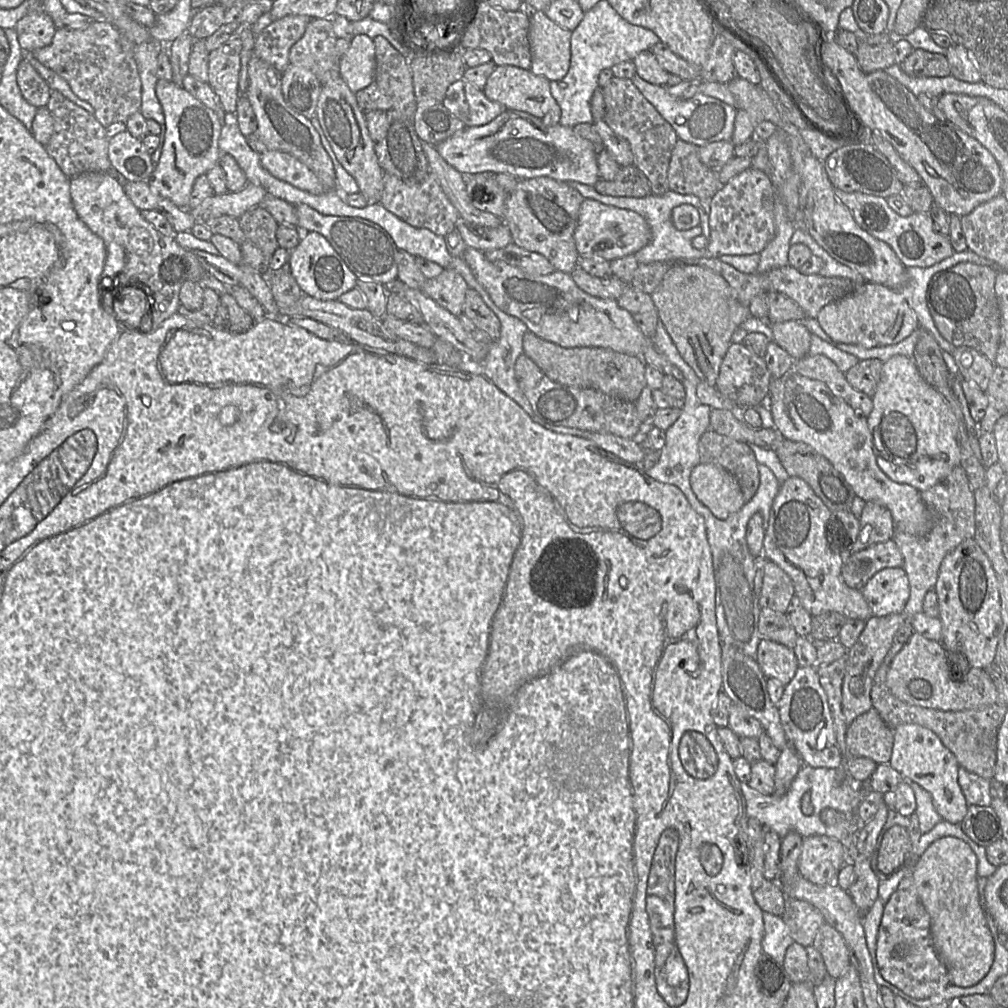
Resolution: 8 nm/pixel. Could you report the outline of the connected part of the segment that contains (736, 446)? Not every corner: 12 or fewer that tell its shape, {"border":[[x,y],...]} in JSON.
{"border":[[712,430],[698,444],[700,462],[737,480],[744,503],[759,487],[750,446]]}

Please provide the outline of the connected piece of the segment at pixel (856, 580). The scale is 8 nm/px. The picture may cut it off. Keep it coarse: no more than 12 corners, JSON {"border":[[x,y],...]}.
{"border":[[893,539],[846,553],[843,581],[861,590],[879,570],[903,566]]}

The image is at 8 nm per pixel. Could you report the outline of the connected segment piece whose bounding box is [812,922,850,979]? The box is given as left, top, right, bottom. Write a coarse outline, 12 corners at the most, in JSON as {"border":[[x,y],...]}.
{"border":[[828,923],[812,946],[834,979],[850,966],[842,935]]}

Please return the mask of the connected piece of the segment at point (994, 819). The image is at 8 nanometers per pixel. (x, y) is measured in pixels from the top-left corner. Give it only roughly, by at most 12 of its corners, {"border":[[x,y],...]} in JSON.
{"border":[[968,806],[960,826],[984,847],[1002,838],[991,806]]}

